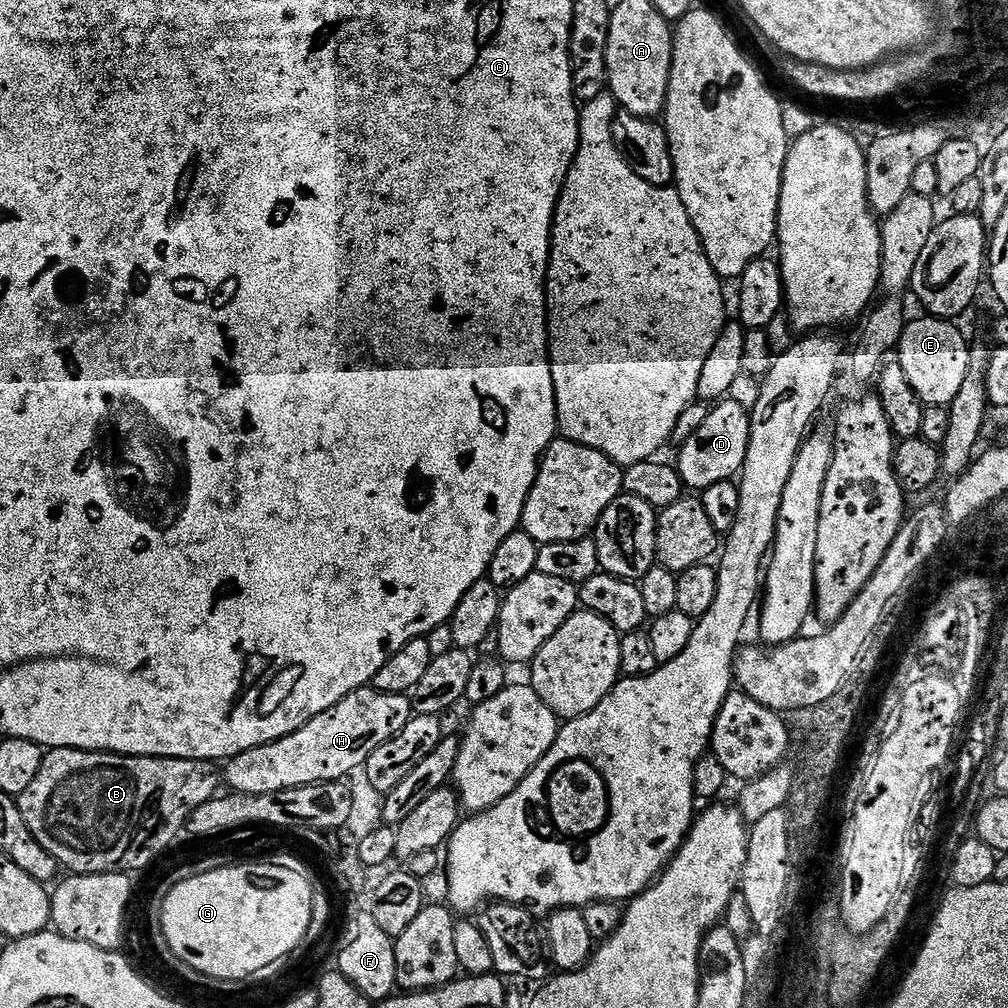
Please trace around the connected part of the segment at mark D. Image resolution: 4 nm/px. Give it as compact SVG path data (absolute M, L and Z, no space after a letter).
M731 398L722 399L715 406L709 407L706 422L702 422L696 433L678 448L680 451L678 467L685 485L689 489L703 490L723 480L739 477L750 446L751 425L752 417L749 409Z

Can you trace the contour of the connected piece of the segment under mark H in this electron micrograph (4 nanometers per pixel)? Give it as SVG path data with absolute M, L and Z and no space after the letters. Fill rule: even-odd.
M365 686L351 692L342 702L330 706L330 710L322 710L306 726L294 730L286 738L278 738L266 746L254 746L254 750L246 750L246 754L238 754L234 759L227 761L222 768L222 776L233 793L245 796L246 794L274 794L287 788L297 788L307 784L325 784L331 780L343 781L352 771L363 769L368 763L370 754L382 746L390 738L394 738L406 726L406 722L412 719L412 701L407 695L386 694L379 692L377 688Z

